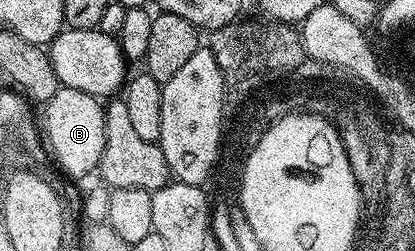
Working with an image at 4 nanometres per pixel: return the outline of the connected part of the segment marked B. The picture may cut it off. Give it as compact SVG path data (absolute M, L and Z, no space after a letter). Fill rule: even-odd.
M60 86L58 92L45 104L47 115L43 122L47 125L47 142L55 153L58 169L72 180L86 179L96 173L101 152L105 148L104 103L92 94L77 92L77 88Z

